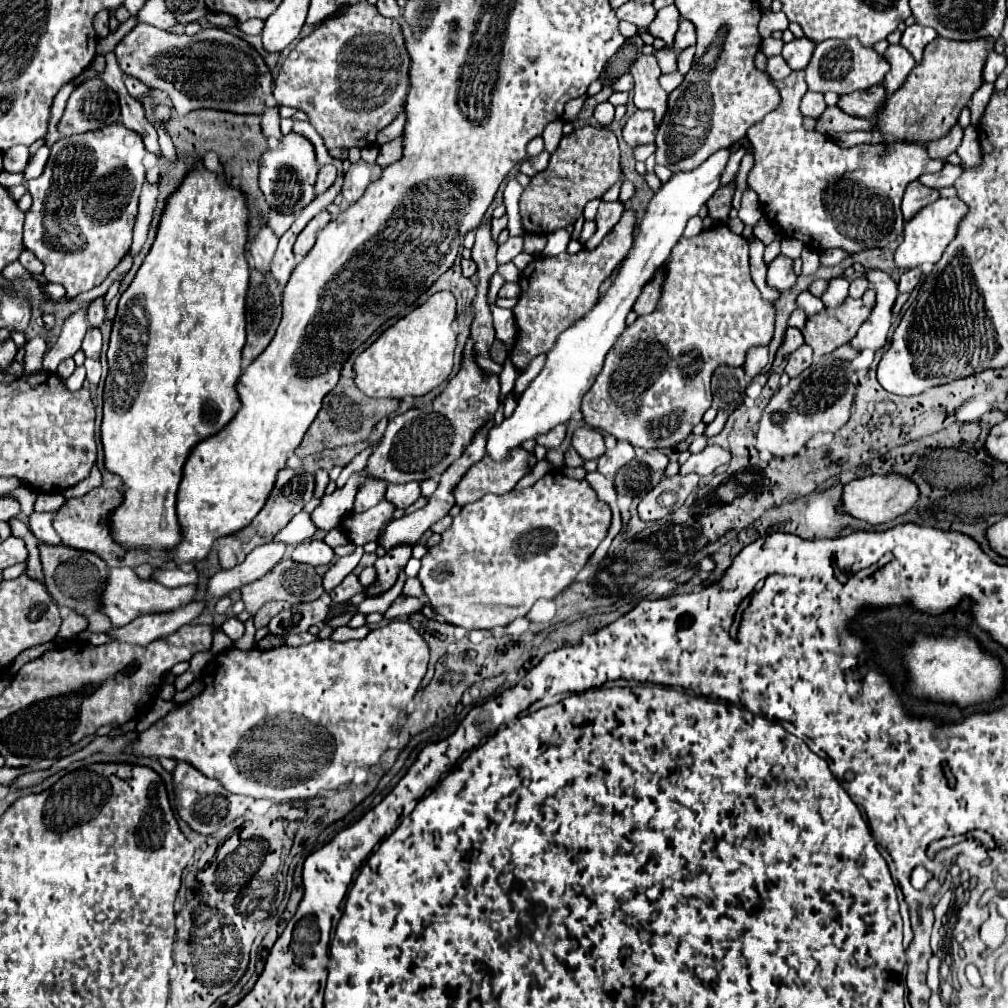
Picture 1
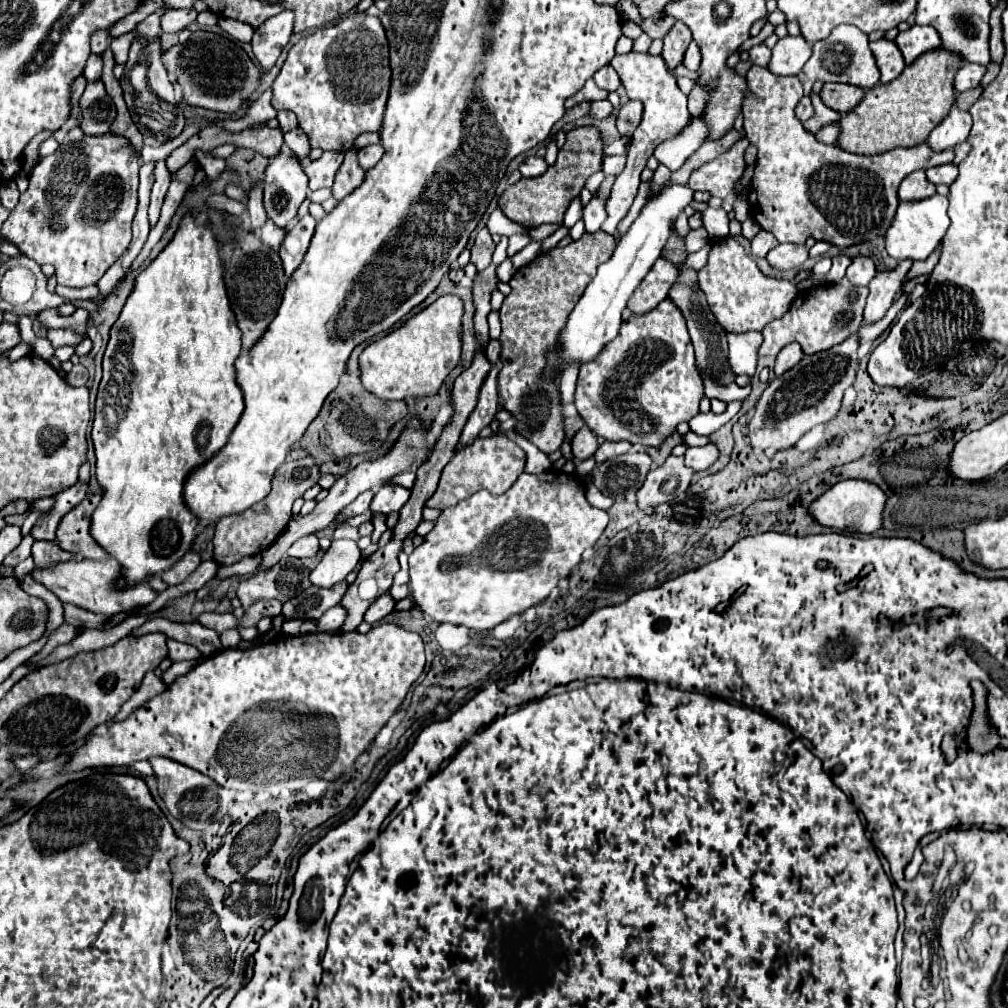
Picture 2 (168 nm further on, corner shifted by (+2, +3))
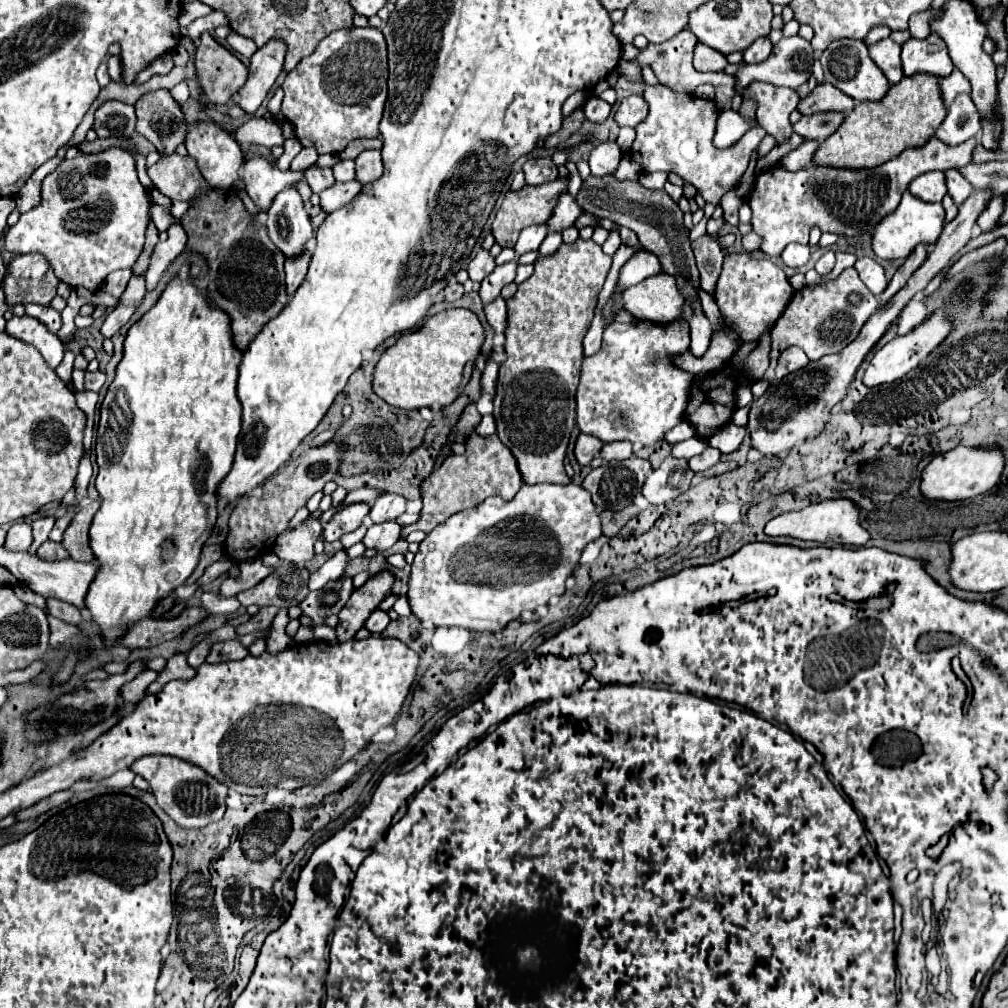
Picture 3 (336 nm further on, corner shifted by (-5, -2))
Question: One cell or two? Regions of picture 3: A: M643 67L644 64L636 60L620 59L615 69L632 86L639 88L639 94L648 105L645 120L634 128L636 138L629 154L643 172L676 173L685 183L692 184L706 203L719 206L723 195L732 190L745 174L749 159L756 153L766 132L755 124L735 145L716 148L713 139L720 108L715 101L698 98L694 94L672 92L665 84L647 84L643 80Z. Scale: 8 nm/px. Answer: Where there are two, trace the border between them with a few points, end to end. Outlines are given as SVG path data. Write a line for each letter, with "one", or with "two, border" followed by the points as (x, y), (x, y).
A: one

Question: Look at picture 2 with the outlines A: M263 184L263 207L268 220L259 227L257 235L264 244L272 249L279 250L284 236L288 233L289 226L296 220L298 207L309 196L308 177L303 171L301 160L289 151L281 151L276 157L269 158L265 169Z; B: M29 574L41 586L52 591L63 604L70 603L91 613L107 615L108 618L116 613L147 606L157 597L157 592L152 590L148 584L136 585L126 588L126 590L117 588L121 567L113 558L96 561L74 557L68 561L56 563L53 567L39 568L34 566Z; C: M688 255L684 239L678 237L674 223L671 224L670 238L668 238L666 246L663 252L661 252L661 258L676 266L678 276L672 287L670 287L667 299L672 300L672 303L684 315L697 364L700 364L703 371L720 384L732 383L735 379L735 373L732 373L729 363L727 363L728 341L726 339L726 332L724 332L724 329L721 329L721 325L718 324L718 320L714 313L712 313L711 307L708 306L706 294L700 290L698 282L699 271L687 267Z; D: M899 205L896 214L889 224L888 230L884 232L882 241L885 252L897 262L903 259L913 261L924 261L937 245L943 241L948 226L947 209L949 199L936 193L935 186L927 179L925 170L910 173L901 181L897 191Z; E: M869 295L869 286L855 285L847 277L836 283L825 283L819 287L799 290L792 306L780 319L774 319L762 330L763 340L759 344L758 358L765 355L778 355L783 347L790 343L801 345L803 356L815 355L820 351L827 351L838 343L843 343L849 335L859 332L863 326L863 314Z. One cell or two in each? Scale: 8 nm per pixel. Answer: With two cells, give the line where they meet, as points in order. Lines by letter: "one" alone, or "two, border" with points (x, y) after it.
A: two, border (268, 221), (280, 229), (288, 228)
B: one
C: one
D: two, border (936, 193), (918, 200), (899, 200)
E: one

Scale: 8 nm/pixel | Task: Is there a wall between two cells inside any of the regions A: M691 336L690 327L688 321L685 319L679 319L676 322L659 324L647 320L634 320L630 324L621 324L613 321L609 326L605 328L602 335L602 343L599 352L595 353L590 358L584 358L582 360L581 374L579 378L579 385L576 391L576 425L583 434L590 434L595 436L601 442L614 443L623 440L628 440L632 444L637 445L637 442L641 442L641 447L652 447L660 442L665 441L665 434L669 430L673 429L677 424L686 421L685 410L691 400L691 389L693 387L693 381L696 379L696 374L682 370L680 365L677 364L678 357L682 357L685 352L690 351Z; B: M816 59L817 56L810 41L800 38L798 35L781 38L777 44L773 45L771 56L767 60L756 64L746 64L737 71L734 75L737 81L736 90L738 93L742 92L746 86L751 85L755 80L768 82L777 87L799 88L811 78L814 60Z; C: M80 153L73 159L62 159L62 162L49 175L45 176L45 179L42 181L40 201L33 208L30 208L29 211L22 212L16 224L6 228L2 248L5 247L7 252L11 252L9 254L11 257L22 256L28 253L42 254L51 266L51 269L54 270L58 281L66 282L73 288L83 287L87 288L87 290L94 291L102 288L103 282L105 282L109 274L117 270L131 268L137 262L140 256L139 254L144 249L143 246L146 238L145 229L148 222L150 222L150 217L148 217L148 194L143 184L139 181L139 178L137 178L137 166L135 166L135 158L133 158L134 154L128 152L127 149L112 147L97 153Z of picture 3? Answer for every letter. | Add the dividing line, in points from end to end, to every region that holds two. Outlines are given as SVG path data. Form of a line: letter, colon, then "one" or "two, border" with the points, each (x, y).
A: one
B: one
C: one

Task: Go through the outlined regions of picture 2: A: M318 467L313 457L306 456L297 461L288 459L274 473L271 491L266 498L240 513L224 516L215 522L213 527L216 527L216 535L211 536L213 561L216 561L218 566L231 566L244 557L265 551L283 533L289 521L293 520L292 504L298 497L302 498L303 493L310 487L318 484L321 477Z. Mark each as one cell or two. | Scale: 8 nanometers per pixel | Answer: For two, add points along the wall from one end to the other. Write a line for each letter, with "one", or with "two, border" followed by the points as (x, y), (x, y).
A: one

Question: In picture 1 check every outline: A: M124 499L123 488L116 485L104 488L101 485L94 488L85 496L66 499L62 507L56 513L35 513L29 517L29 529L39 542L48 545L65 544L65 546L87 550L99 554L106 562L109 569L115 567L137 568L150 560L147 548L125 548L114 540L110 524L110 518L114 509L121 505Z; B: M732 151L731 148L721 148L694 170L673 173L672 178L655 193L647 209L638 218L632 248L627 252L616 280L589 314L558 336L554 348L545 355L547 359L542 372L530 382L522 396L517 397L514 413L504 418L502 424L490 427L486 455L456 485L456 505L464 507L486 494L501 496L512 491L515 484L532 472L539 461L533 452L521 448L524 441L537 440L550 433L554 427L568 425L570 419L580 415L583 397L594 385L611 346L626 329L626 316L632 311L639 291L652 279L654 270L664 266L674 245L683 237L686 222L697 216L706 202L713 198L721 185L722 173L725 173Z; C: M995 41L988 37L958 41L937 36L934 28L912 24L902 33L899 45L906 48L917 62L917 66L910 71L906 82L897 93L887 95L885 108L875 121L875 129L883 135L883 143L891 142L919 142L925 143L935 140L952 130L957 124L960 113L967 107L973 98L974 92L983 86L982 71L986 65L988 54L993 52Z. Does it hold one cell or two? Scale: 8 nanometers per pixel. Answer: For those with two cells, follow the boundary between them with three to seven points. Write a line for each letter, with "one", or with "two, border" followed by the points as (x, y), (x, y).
A: two, border (55, 513), (52, 516), (52, 526), (61, 542)
B: two, border (521, 448), (516, 448), (506, 461), (500, 463), (486, 456)
C: two, border (937, 36), (924, 47), (922, 57), (918, 63)

